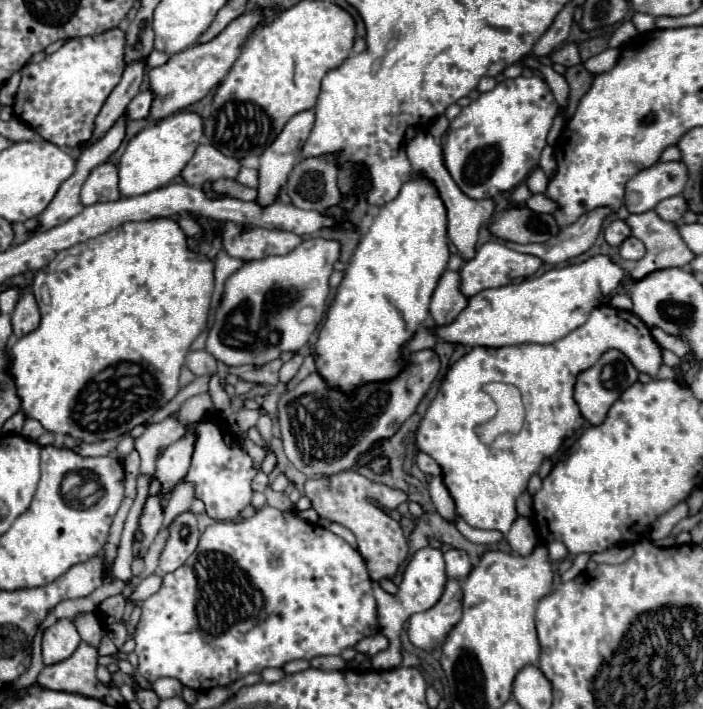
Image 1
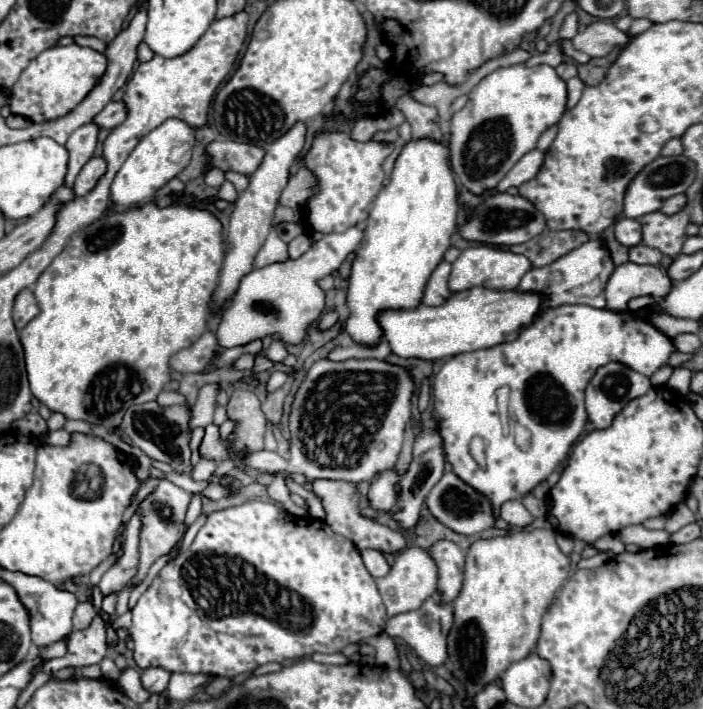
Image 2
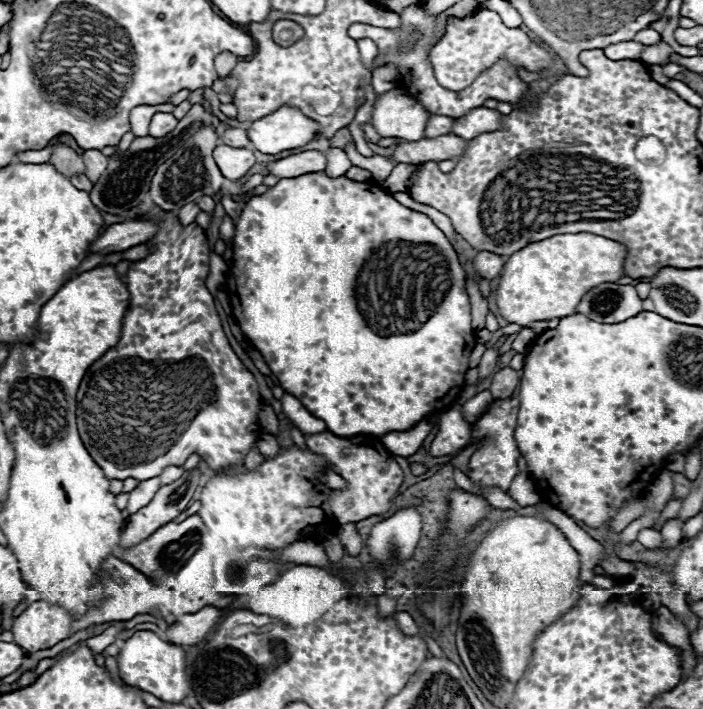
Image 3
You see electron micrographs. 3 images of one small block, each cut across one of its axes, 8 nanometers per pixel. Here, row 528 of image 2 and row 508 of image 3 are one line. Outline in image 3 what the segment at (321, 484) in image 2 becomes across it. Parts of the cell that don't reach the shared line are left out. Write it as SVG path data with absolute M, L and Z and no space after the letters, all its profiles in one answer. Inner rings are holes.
M326 430L326 432L310 434L304 438L308 438L306 446L310 446L312 452L318 452L326 456L330 462L334 462L336 472L348 480L348 488L340 492L334 490L334 496L332 496L332 512L340 524L360 522L364 518L384 514L392 508L398 496L398 490L404 482L404 472L378 436L356 434L350 438L342 438Z

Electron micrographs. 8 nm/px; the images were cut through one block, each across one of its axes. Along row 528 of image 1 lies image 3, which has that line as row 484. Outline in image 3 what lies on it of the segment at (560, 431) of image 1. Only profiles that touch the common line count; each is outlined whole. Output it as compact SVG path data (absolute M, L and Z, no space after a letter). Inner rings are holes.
M494 400L486 414L482 414L474 424L474 438L482 440L488 438L488 442L478 448L470 458L470 480L482 484L482 486L498 486L502 490L508 490L512 478L518 474L516 460L520 456L518 446L514 442L514 428L516 428L516 416L518 416L518 400Z

